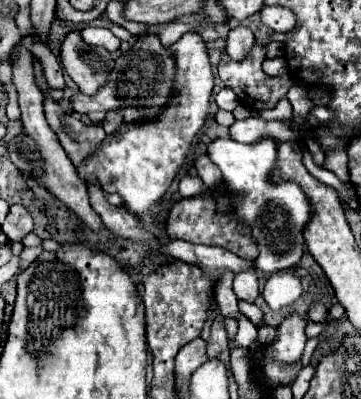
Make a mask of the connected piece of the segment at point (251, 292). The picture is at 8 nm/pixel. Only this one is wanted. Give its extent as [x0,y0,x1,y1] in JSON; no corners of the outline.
[234,268,260,302]

